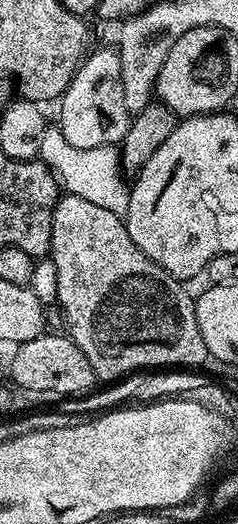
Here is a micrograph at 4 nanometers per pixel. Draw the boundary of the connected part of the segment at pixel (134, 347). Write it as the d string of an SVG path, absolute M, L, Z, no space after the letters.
M65 195L60 198L59 207L54 209L51 219L51 247L49 253L55 265L58 277L57 301L61 308L61 316L64 318L64 328L67 335L87 355L91 367L96 371L98 378L105 383L113 383L118 379L126 378L129 374L138 371L157 371L162 367L197 367L207 361L209 352L203 343L203 335L199 335L199 323L195 319L195 301L184 284L172 277L163 267L159 267L131 239L124 220L118 214L106 211L104 207L98 207L87 199L79 199L79 195Z

